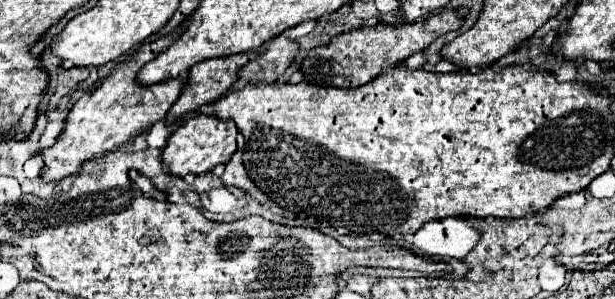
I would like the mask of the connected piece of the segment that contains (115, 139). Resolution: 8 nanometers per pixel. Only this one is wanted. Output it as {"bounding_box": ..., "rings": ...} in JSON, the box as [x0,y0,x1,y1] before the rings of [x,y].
{"bounding_box":[42,27,186,181],"rings":[[[184,27],[172,31],[170,35],[162,35],[158,41],[152,41],[146,45],[146,51],[138,51],[132,59],[118,63],[114,67],[114,73],[110,73],[94,91],[84,93],[72,107],[66,119],[66,127],[56,139],[56,143],[50,149],[42,151],[44,157],[44,181],[58,181],[68,175],[74,175],[76,169],[82,167],[82,163],[90,161],[96,155],[102,155],[106,151],[118,149],[120,145],[128,143],[128,139],[140,135],[156,121],[164,119],[174,101],[180,97],[182,87],[186,83],[186,77],[168,79],[154,85],[140,85],[136,75],[142,65],[152,61],[158,53],[166,51],[176,37],[184,33]]]}

